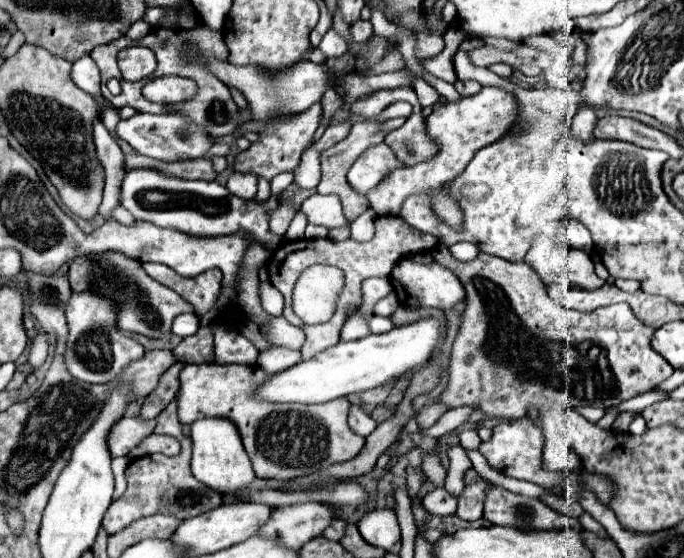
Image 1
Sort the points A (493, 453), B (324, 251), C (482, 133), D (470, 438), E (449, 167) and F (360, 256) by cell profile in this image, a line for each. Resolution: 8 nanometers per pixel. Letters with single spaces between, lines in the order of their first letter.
A
B F
C E
D

